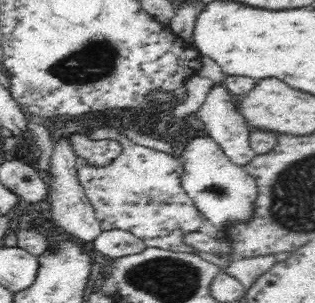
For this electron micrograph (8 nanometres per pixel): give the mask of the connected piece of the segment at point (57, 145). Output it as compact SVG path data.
M57 136L57 141L54 142L53 154L50 157L50 169L44 174L51 190L48 197L49 209L51 209L53 219L57 221L57 225L63 227L67 233L79 237L83 242L94 242L104 229L97 220L94 207L87 200L85 191L79 183L75 167L77 158L73 146L71 146L70 136Z

